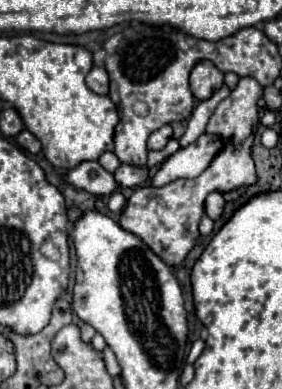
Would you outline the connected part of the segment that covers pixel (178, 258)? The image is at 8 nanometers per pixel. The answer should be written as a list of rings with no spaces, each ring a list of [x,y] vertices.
[[[246,76],[240,78],[236,88],[230,92],[228,98],[224,98],[208,126],[206,132],[218,134],[224,140],[222,152],[212,160],[212,164],[198,176],[190,180],[174,180],[162,188],[154,186],[142,186],[138,188],[130,198],[124,208],[124,214],[120,216],[122,228],[128,232],[134,232],[138,238],[142,238],[166,264],[180,264],[186,254],[192,250],[196,238],[198,238],[198,222],[204,212],[204,200],[210,192],[228,192],[238,186],[248,186],[256,182],[256,170],[254,170],[254,160],[250,156],[250,146],[252,146],[252,132],[254,124],[258,122],[258,98],[262,96],[262,86]]]

